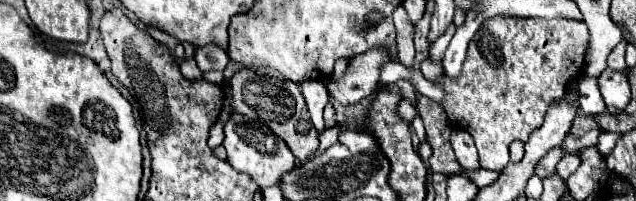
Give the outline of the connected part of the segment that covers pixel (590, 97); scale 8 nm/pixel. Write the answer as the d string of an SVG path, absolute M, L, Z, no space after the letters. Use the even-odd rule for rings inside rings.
M583 76L579 80L579 106L589 116L603 114L607 110L607 108L603 108L603 96L599 96L599 82L597 82L597 78Z

